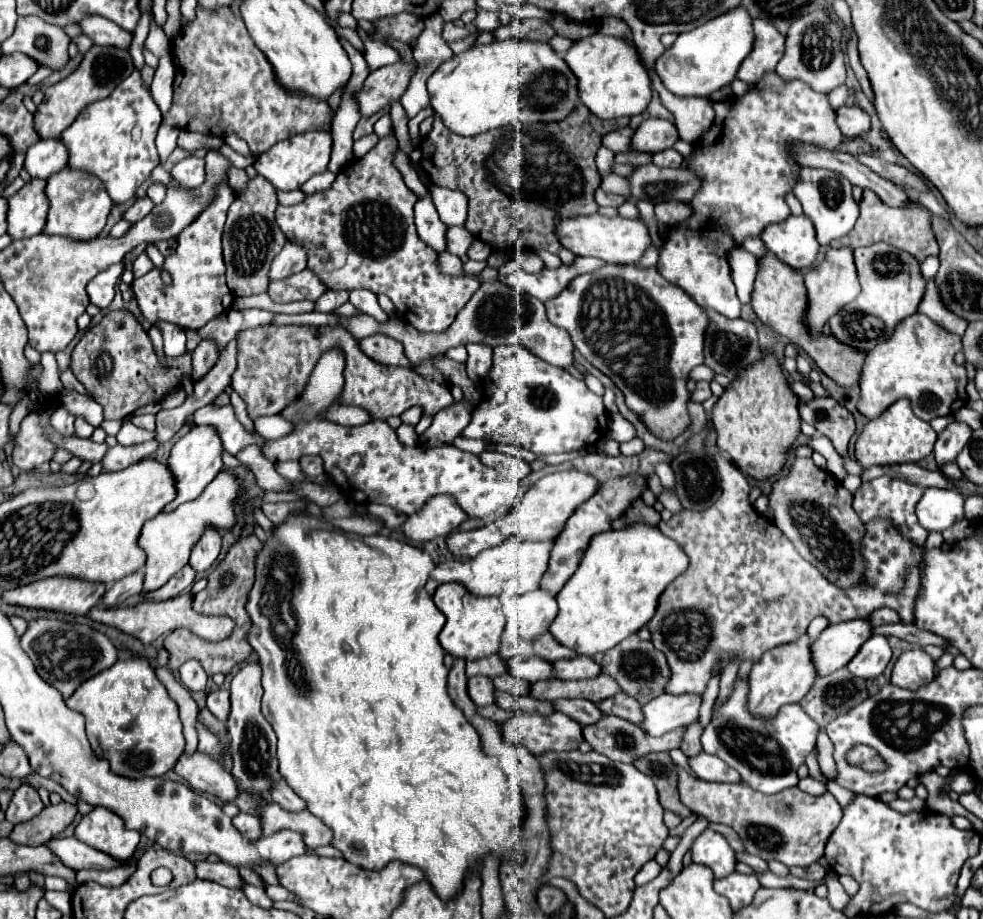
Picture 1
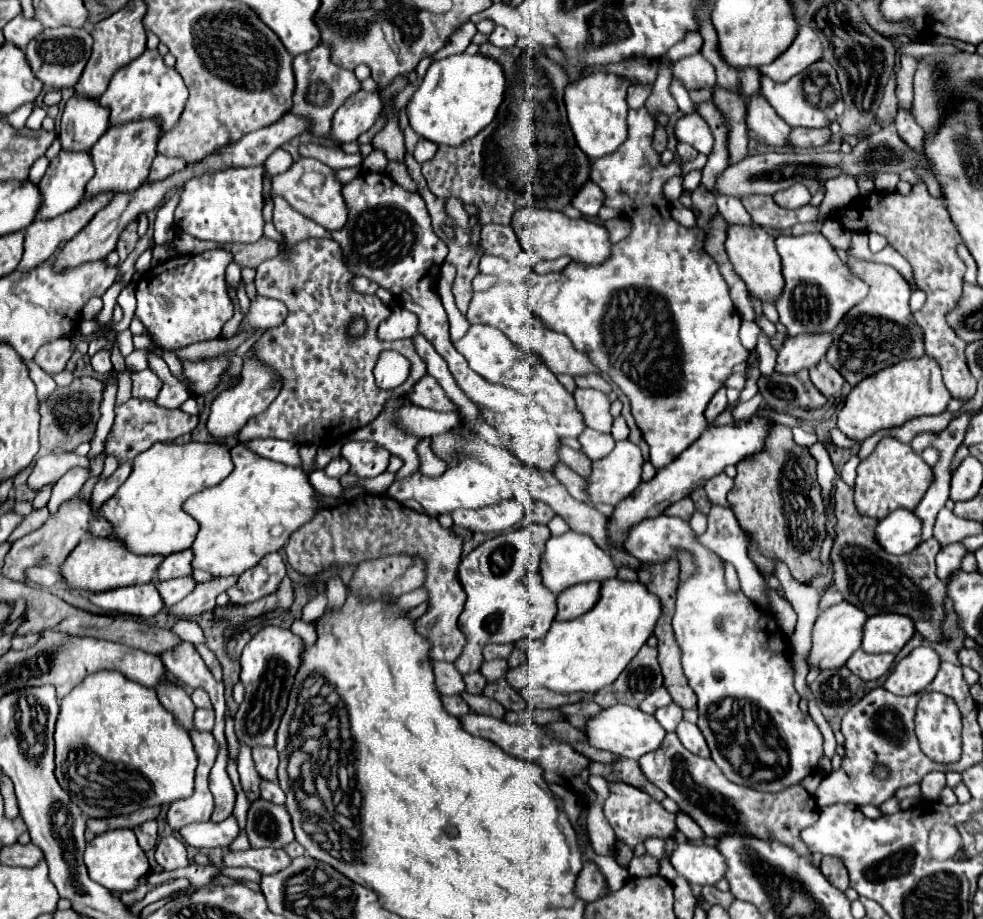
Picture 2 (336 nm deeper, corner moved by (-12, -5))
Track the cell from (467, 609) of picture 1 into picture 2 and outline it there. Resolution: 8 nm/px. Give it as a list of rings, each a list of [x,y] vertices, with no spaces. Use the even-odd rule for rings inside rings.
[[[530,524],[522,530],[490,538],[462,558],[458,564],[458,580],[468,598],[458,624],[468,640],[486,646],[514,644],[526,636],[544,638],[556,616],[556,596],[542,586],[538,574],[540,554],[548,538],[548,526]]]

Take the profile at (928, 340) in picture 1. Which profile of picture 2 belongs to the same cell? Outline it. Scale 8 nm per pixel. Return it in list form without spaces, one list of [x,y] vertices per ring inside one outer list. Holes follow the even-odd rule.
[[[922,356],[918,360],[902,360],[900,364],[888,366],[862,382],[858,382],[848,394],[844,408],[838,414],[838,428],[862,442],[878,430],[900,426],[918,416],[934,416],[948,410],[950,392],[942,382],[940,366],[932,356]]]

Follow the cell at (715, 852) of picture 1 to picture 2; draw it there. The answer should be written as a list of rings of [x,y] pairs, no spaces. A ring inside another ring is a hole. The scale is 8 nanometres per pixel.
[[[682,842],[674,848],[670,862],[680,876],[684,876],[690,884],[700,886],[716,884],[728,872],[726,858],[720,856],[720,850],[716,846],[708,844]]]

